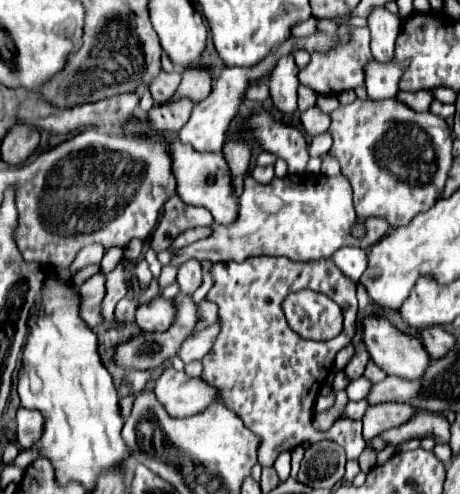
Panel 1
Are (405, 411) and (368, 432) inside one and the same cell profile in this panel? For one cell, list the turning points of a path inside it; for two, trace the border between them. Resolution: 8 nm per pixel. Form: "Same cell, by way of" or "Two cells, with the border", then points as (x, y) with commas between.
Same cell, by way of (401, 408)

